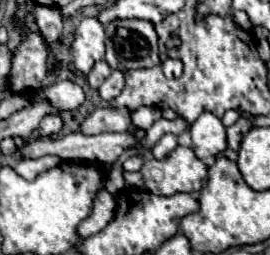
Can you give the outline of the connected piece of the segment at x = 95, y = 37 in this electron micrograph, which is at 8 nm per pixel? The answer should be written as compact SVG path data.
M85 17L73 37L73 63L83 75L87 75L95 61L105 55L105 29L97 17Z

